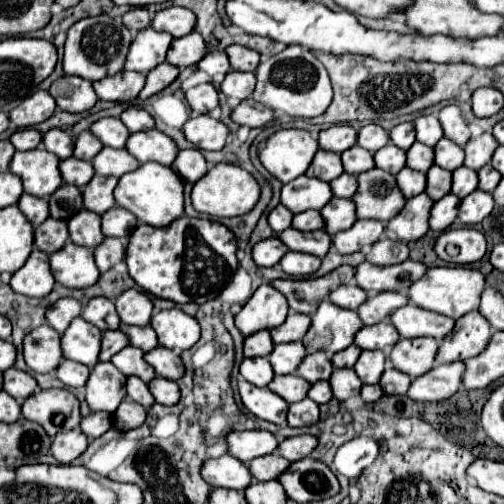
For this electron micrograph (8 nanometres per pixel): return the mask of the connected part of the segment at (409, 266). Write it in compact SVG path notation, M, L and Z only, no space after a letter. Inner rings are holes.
M405 260L403 264L397 266L375 266L369 262L361 262L355 268L355 282L359 288L363 288L365 292L375 290L375 292L383 292L383 290L397 290L401 294L405 294L405 290L425 274L427 266L421 262L413 262L413 260Z

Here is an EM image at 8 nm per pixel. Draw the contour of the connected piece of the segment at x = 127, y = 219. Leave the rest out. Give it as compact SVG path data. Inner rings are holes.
M113 206L111 210L107 210L105 214L101 214L101 232L105 236L117 236L117 238L127 238L129 232L137 226L135 216L125 210L125 208L117 208Z

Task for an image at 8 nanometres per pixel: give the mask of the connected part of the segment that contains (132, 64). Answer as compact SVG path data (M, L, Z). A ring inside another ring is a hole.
M153 28L141 30L129 46L123 68L147 74L149 70L153 70L153 66L165 62L165 54L169 50L171 40L173 40L171 34L155 32Z

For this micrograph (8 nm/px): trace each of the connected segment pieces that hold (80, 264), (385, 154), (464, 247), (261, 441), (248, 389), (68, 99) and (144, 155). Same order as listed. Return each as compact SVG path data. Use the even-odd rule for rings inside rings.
M65 242L65 246L49 256L53 278L67 288L87 288L99 278L99 270L93 262L93 250Z
M389 142L387 146L383 146L381 150L377 150L373 154L373 160L375 160L377 168L381 168L389 174L397 174L397 170L401 170L405 166L405 152Z
M459 228L459 230L445 230L433 246L435 254L445 260L445 262L453 262L453 264L471 264L483 258L483 254L487 252L487 242L485 236L479 230L473 228ZM453 244L457 246L459 254L457 256L449 256L447 254L447 246Z
M241 430L227 434L229 454L241 462L249 462L253 458L275 452L277 440L267 430Z
M243 378L237 382L237 388L239 388L239 396L241 396L243 406L251 414L255 414L261 420L273 422L277 426L287 426L289 404L281 396L273 394L269 388L257 388L249 382L245 382Z
M61 76L51 84L49 94L65 112L85 112L97 102L97 94L91 82L77 76Z
M155 128L153 130L145 130L145 132L131 134L125 148L141 164L155 160L155 162L159 162L163 166L171 166L171 162L177 156L175 142L167 134L163 134L163 132L155 130Z

